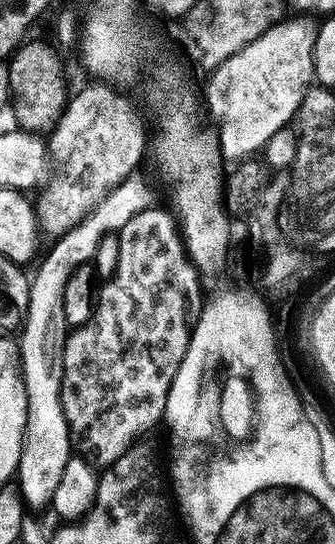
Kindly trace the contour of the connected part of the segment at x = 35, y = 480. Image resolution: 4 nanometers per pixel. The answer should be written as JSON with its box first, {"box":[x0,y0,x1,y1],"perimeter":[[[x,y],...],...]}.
{"box":[16,178,150,505],"perimeter":[[[138,178],[124,179],[91,213],[84,218],[76,227],[72,227],[61,237],[53,242],[54,246],[46,253],[42,262],[39,260],[38,274],[30,277],[30,294],[28,295],[28,311],[26,319],[20,326],[20,334],[17,338],[18,354],[22,356],[22,378],[24,379],[24,391],[28,399],[28,415],[24,427],[24,439],[20,451],[20,463],[16,474],[16,484],[22,490],[23,500],[29,505],[42,505],[51,500],[60,483],[60,475],[64,473],[64,467],[72,455],[70,443],[70,428],[68,419],[64,415],[62,406],[62,380],[64,379],[64,351],[66,350],[66,339],[68,326],[64,315],[64,295],[66,284],[74,278],[79,269],[89,266],[95,260],[97,249],[101,240],[109,233],[117,234],[126,223],[136,215],[140,215],[150,206],[150,192],[138,182]]]}

